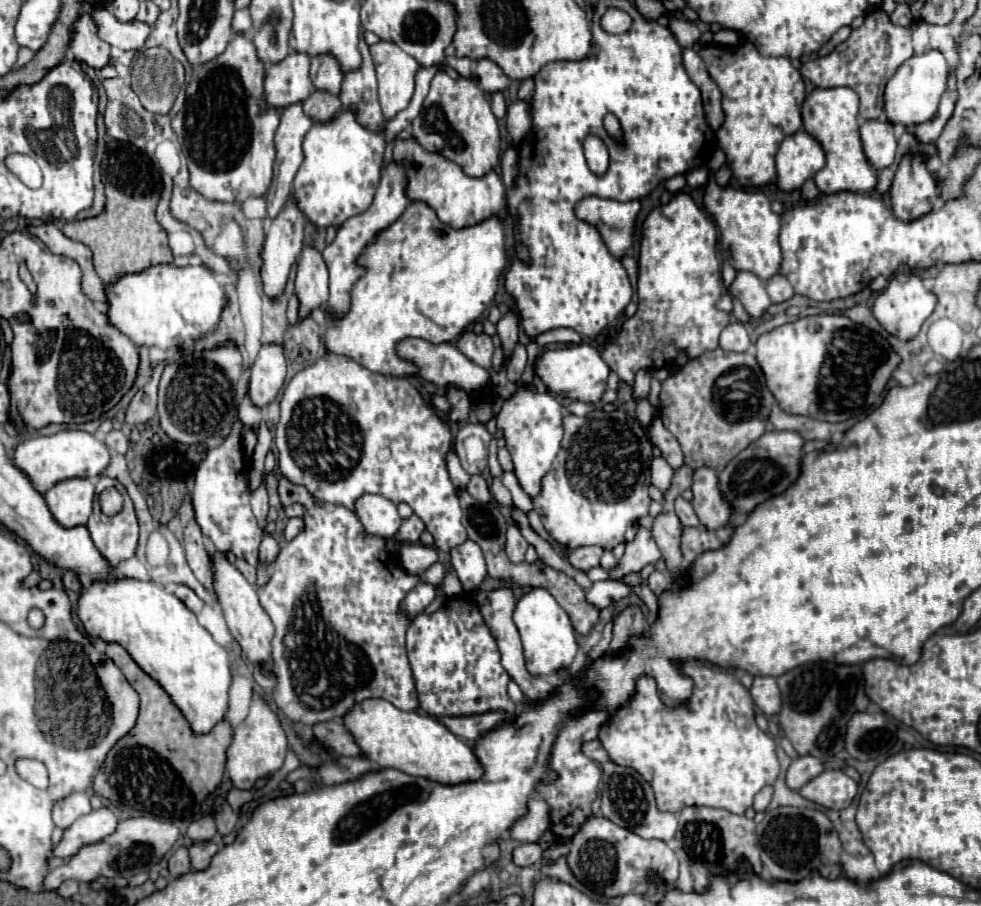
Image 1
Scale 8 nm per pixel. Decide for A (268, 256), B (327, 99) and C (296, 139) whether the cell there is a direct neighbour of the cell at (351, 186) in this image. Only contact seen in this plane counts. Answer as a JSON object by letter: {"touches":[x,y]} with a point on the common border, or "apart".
{"A":{"touches":[300,209]},"B":{"touches":[329,120]},"C":{"touches":[301,162]}}

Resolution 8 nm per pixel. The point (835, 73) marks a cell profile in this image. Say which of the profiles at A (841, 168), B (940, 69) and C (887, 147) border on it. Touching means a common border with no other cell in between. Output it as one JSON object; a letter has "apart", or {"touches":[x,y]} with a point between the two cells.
{"A":{"touches":[852,90]},"B":{"touches":[888,81]},"C":{"touches":[872,119]}}

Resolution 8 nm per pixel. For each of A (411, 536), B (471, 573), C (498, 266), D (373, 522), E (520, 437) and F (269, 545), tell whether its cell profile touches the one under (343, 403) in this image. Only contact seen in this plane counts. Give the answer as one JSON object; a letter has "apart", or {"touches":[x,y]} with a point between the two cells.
{"A":{"touches":[421,519]},"B":{"touches":[457,544]},"C":{"touches":[366,366]},"D":{"touches":[376,494]},"E":"apart","F":"apart"}

